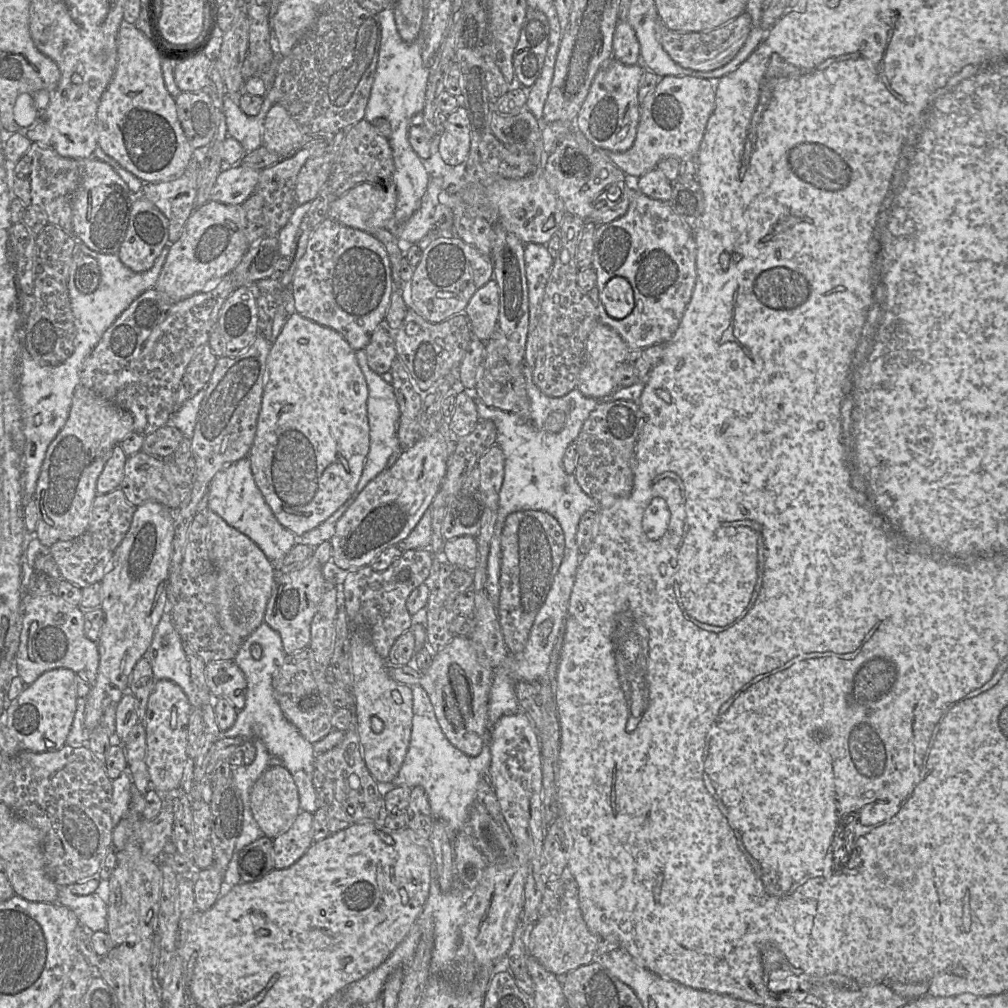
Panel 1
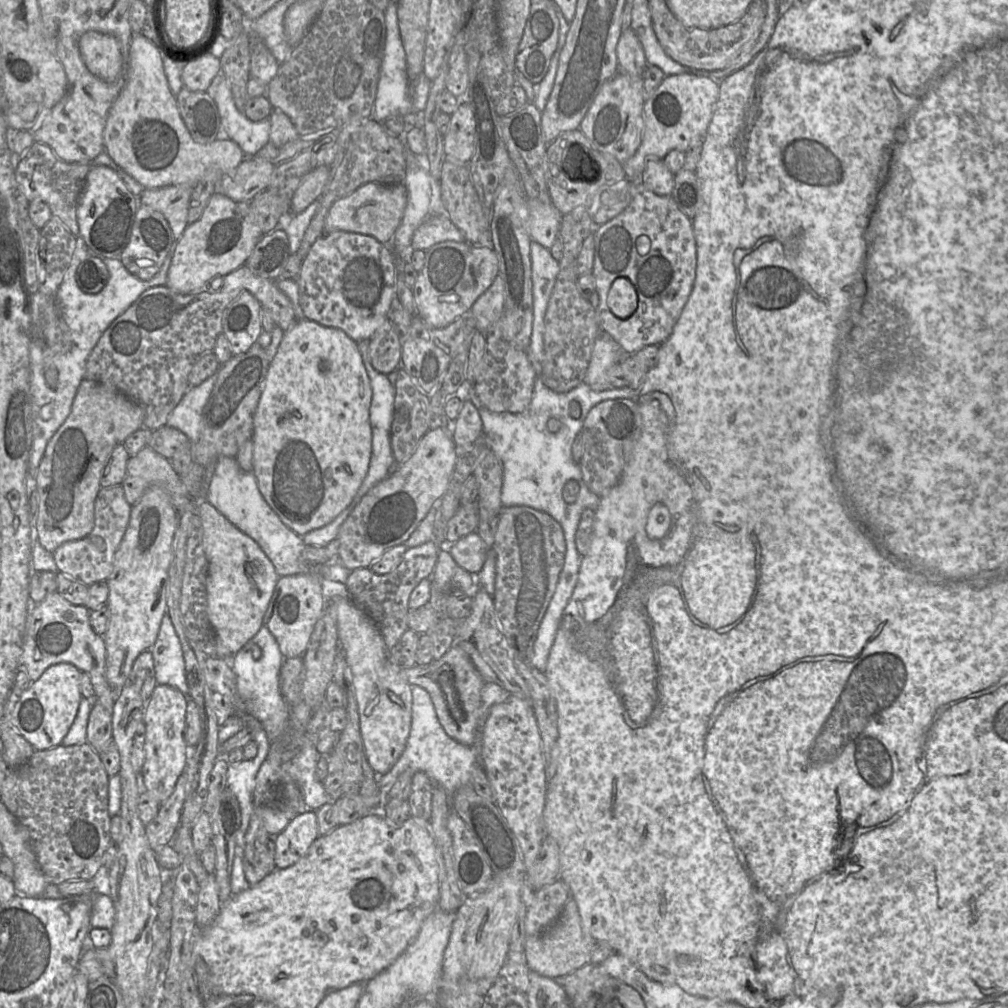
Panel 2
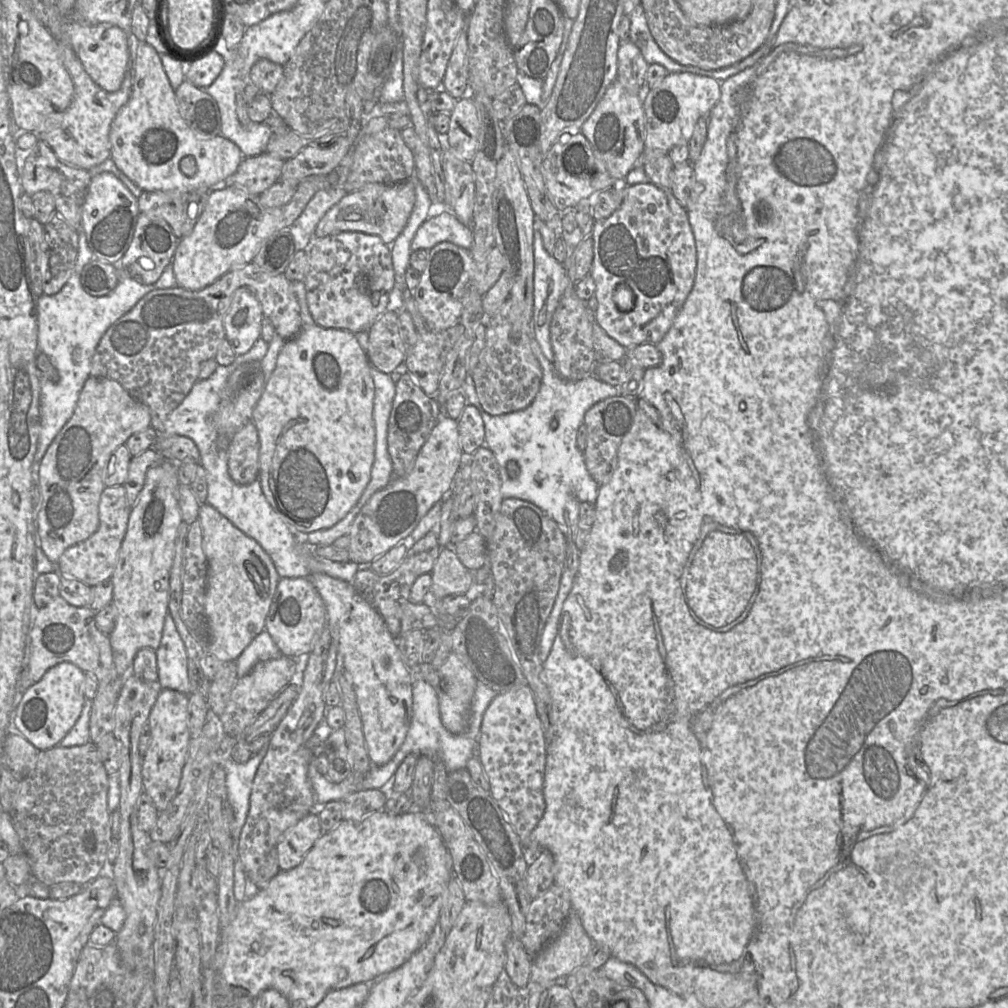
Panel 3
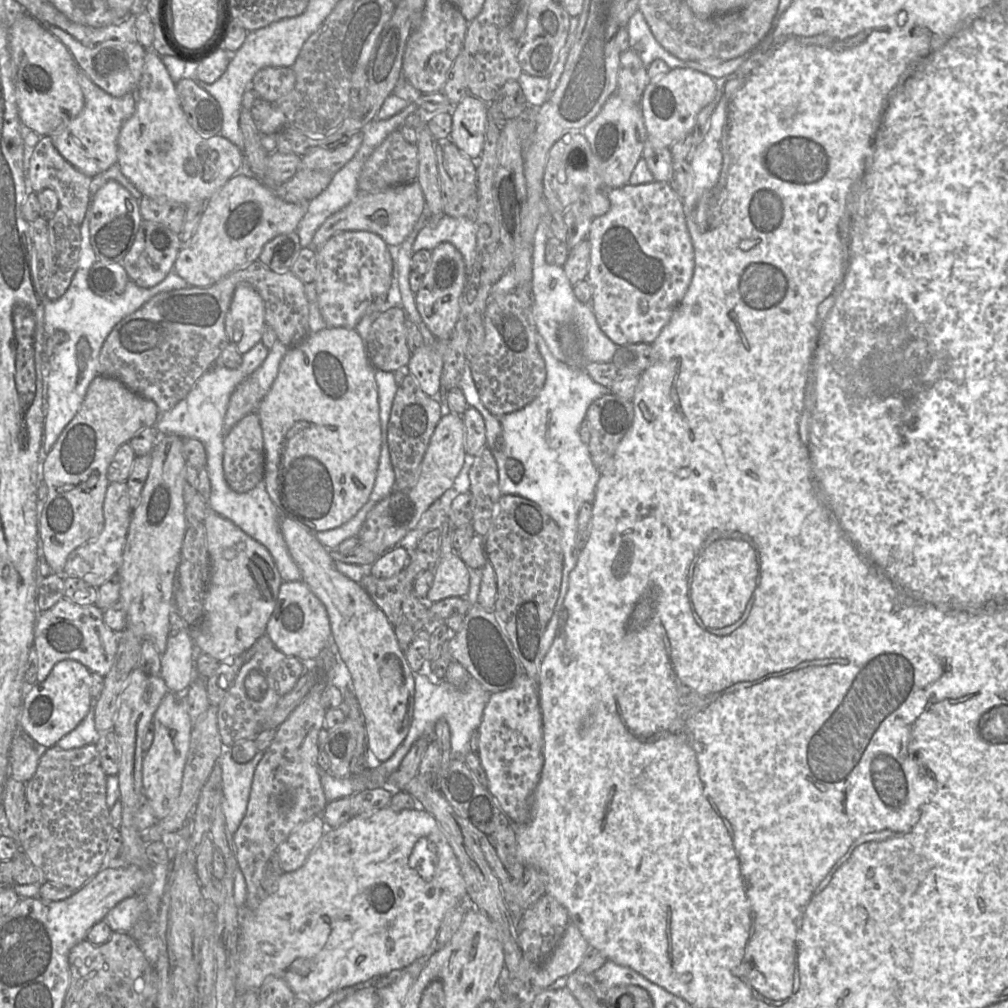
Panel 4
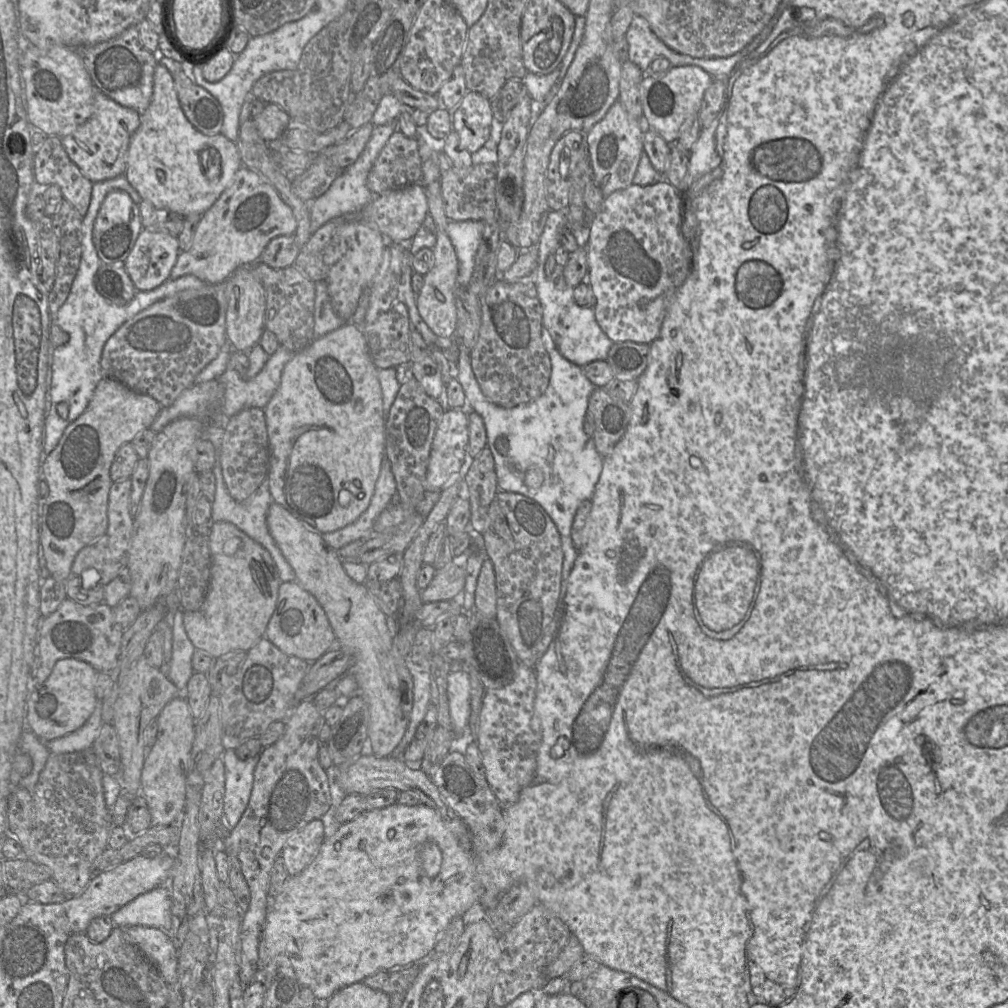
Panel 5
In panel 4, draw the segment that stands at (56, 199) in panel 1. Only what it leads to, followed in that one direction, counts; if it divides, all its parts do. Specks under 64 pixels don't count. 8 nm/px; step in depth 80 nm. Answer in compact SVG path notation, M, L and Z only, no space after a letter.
M41 136L33 148L29 161L27 182L30 191L38 193L46 188L52 188L58 196L60 208L74 224L80 225L90 205L91 179L63 158L54 147L50 136Z

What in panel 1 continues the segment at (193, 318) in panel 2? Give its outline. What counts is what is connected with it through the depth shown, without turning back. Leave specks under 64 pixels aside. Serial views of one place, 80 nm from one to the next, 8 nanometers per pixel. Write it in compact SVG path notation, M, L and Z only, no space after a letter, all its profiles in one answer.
M227 275L219 281L215 289L194 294L178 302L169 301L155 288L146 290L103 333L98 344L84 360L79 385L128 411L133 417L134 432L146 436L169 424L175 411L176 395L184 372L197 351L208 344L212 329L218 325L220 309L235 289L231 276Z

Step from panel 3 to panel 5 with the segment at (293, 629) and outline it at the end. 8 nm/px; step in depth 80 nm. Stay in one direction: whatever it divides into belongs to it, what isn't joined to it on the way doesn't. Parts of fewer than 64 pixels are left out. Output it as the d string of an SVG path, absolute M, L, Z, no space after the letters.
M296 581L281 582L276 608L266 627L265 637L286 655L306 662L317 661L337 642L321 605Z

